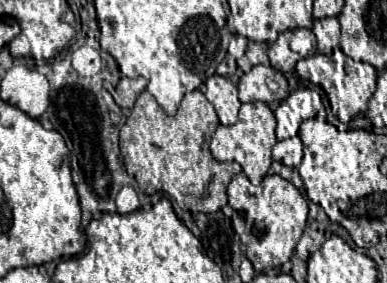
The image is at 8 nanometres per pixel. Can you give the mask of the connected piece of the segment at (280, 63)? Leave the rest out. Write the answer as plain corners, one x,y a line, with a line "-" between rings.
285,30
277,36
277,40
269,46
269,60
271,66
279,72
291,72
295,68
295,62
299,60
299,54
291,52
289,38
293,36
293,30

